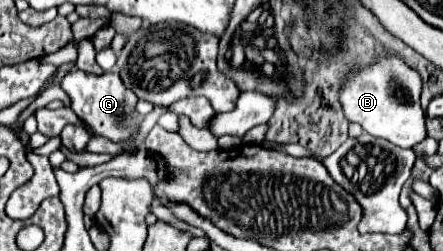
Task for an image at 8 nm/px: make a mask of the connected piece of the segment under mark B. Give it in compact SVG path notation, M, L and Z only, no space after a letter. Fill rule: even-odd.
M381 58L373 66L355 72L341 88L341 104L349 122L357 122L365 132L389 140L401 148L413 148L427 138L425 118L419 104L421 78L405 66L401 58Z

